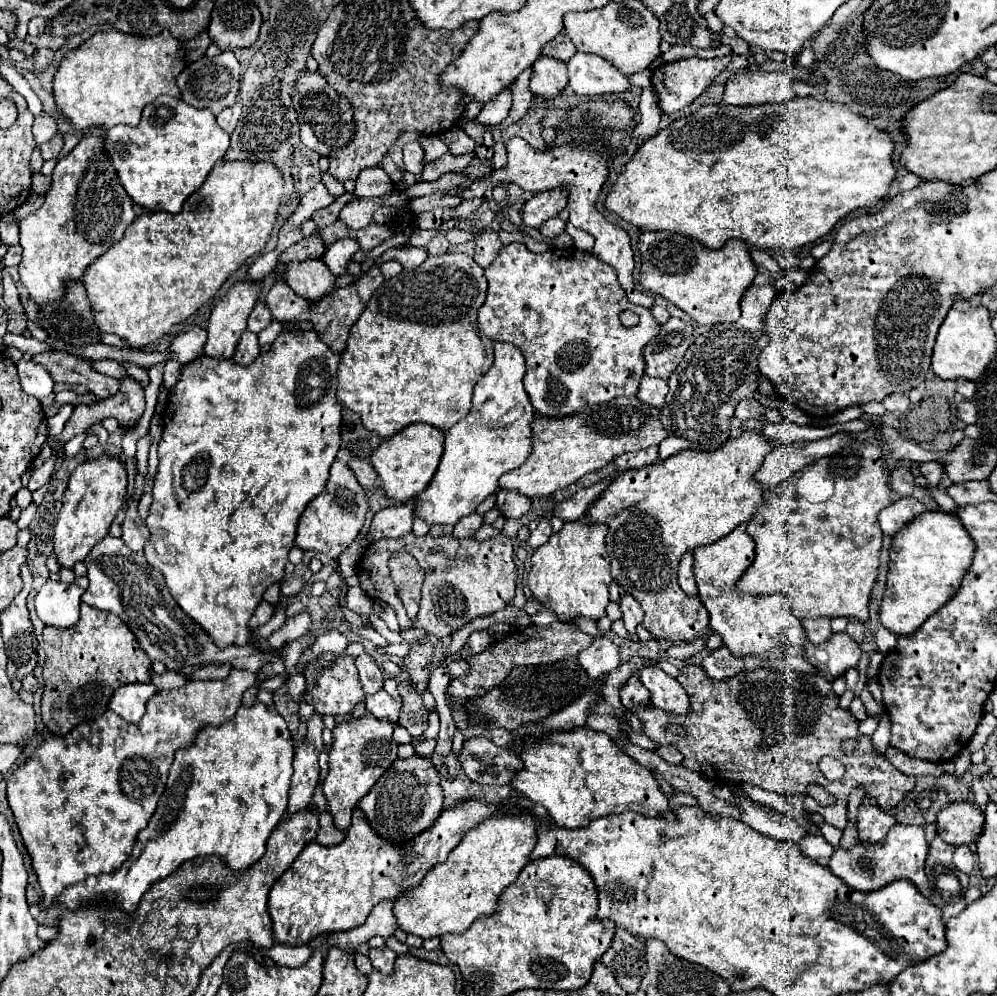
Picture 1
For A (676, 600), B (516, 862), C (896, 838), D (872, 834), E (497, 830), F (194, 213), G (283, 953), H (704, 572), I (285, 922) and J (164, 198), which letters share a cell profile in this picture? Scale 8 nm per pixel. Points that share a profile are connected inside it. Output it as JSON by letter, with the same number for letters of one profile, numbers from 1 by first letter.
{"A":1,"B":2,"C":3,"D":4,"E":2,"F":5,"G":6,"H":7,"I":8,"J":9}

